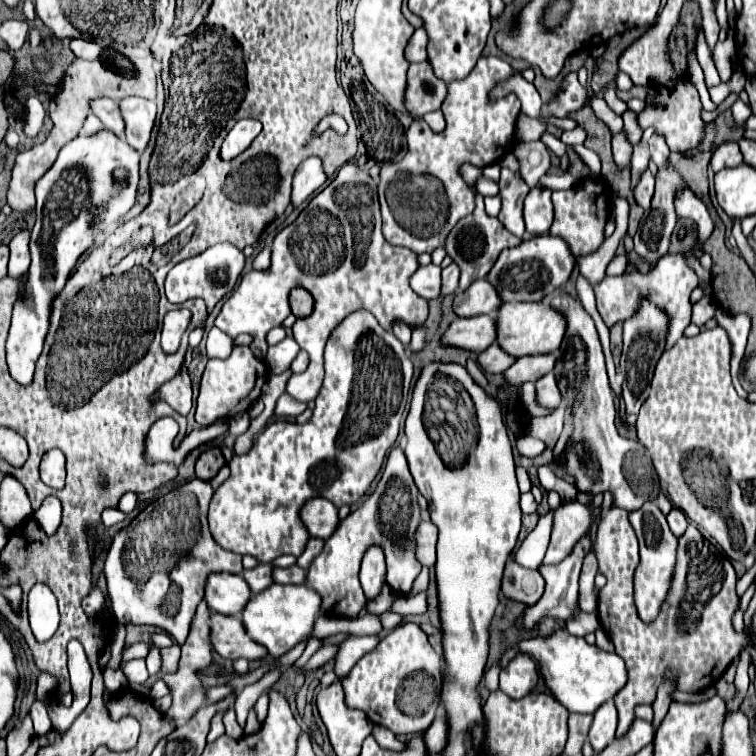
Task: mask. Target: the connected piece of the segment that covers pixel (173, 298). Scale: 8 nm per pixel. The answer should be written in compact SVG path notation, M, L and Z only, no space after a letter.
M217 243L207 251L203 251L201 255L177 263L165 279L165 295L171 303L183 303L187 299L201 297L207 309L211 311L217 305L217 301L221 301L235 287L243 267L245 267L245 255L241 249L237 249L231 243Z

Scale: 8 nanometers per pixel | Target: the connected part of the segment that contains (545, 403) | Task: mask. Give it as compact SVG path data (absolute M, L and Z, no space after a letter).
M547 373L543 375L537 383L535 383L535 395L537 395L537 403L545 409L555 409L561 403L559 397L559 387L555 385L555 375Z

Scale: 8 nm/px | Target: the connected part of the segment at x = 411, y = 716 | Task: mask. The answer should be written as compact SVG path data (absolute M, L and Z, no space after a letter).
M405 621L397 625L387 637L383 637L373 651L363 655L355 669L351 669L351 673L341 679L345 689L345 705L363 709L371 723L391 729L397 737L417 735L425 731L435 719L435 711L439 707L441 673L441 655L437 655L429 645L427 635L419 629L419 625Z

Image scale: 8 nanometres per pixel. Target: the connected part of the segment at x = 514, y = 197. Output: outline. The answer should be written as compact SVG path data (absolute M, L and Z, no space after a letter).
M501 167L499 179L499 193L503 197L503 209L499 213L499 221L507 231L517 237L523 237L525 223L523 223L523 197L529 191L529 185L523 177L507 167Z

